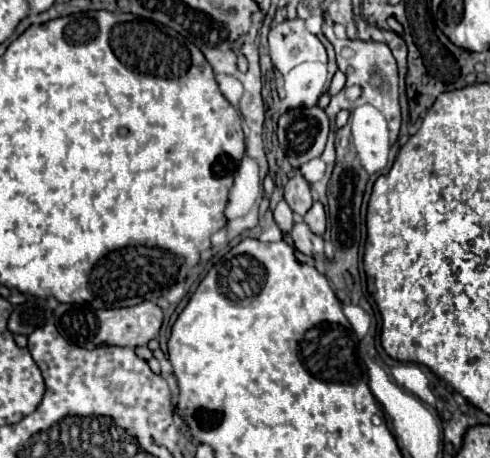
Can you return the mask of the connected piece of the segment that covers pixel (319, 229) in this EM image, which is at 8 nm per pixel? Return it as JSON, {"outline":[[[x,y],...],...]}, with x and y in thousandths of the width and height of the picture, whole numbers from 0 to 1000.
{"outline":[[[641,439],[637,456],[620,469],[620,483],[624,483],[624,491],[633,496],[637,509],[661,513],[661,504],[665,504],[665,469],[661,469],[661,452],[657,452],[653,439]]]}

